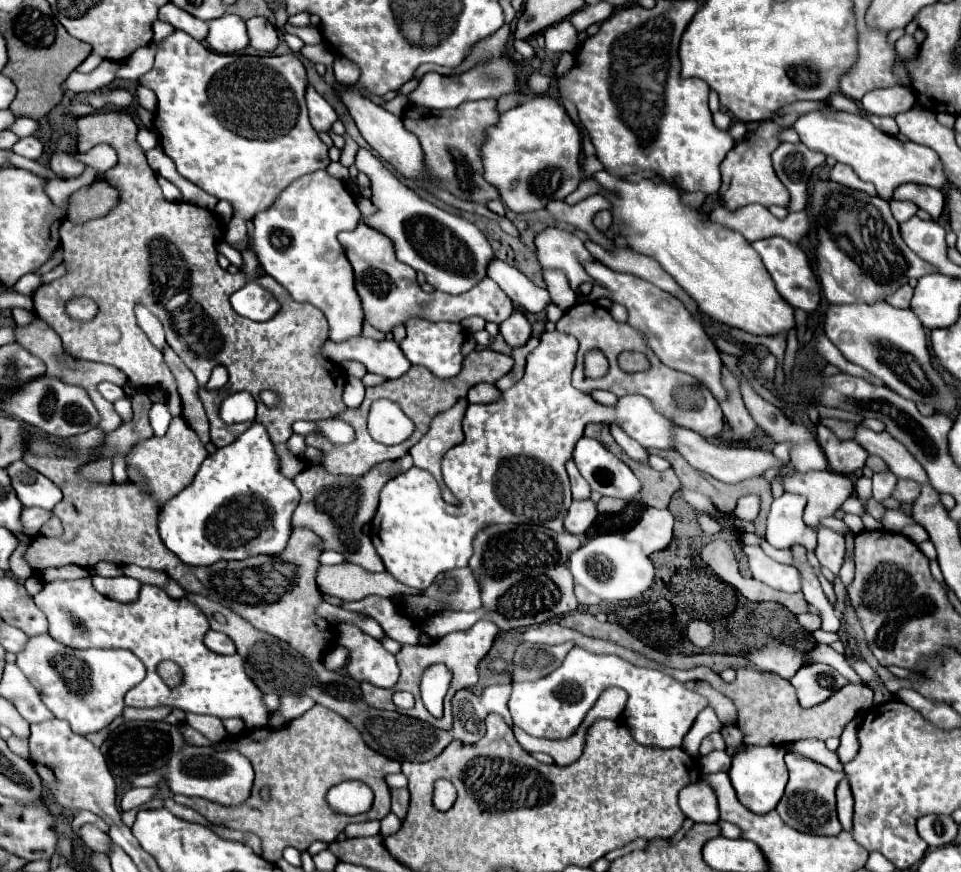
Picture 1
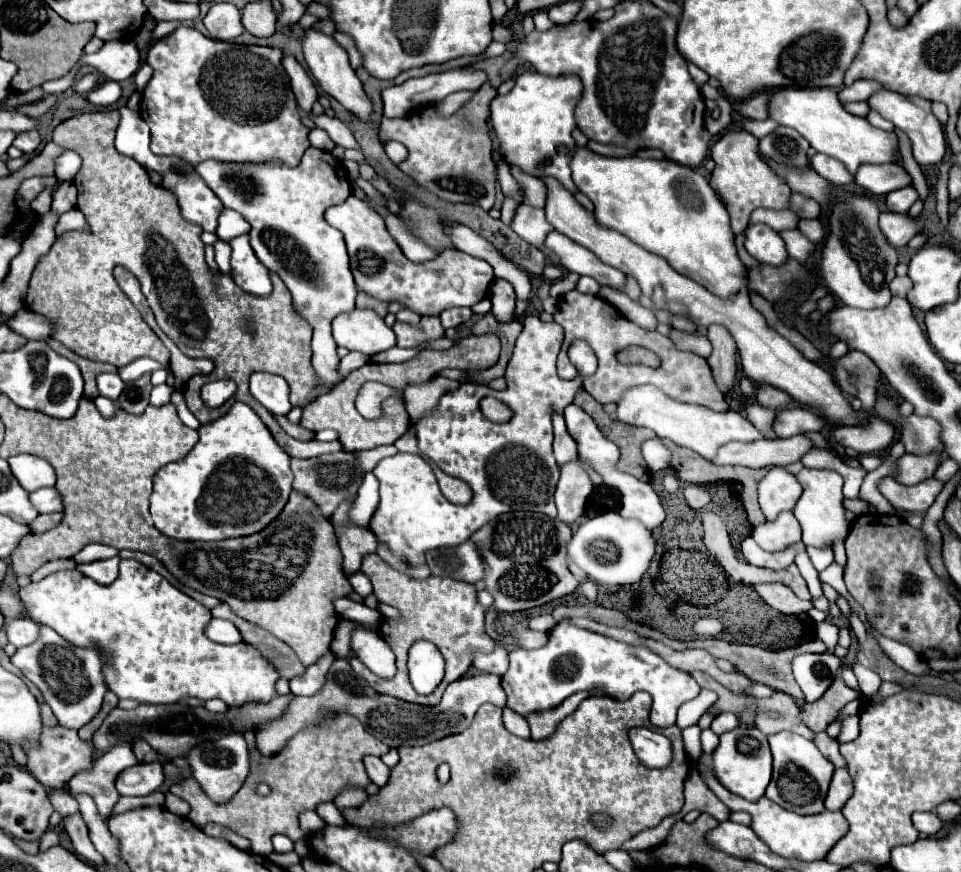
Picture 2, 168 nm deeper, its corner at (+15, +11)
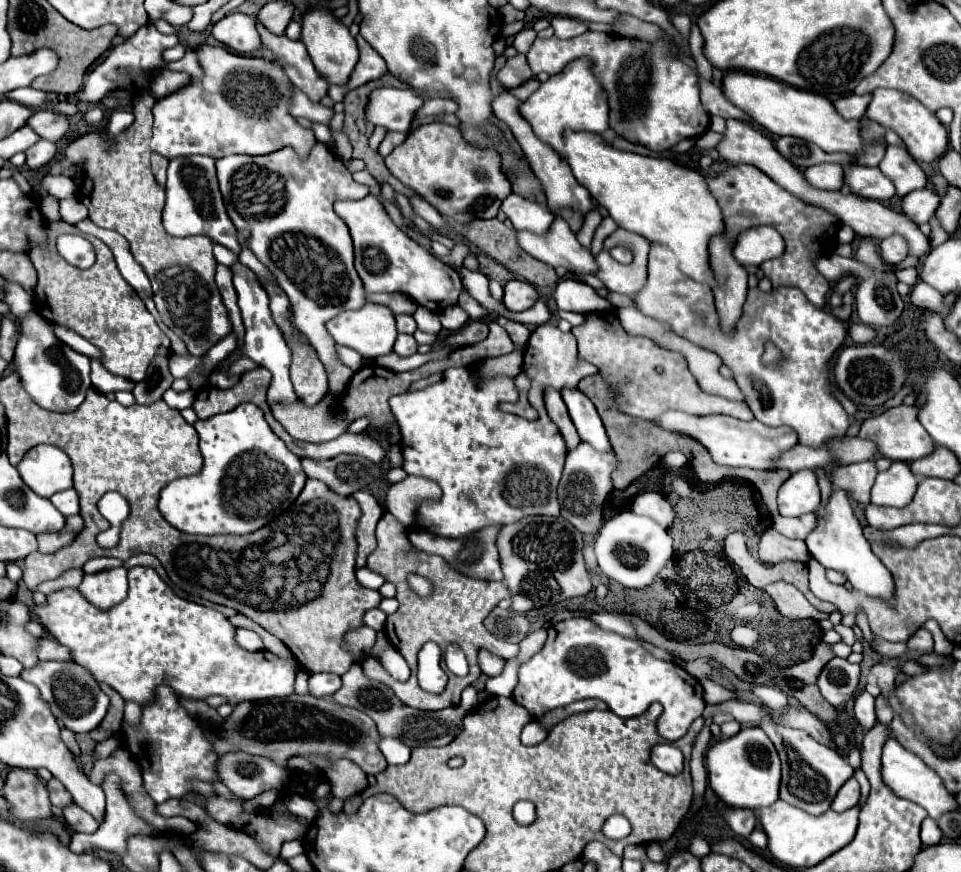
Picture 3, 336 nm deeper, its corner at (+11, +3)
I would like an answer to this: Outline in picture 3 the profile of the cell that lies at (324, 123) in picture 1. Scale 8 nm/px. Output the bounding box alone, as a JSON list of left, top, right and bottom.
[257,22,329,102]

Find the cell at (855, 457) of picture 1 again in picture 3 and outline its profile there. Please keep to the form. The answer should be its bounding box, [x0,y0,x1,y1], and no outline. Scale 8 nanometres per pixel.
[859,406,935,462]

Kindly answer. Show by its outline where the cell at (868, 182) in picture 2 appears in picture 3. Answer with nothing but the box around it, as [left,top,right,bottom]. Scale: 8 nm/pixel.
[845,166,895,202]

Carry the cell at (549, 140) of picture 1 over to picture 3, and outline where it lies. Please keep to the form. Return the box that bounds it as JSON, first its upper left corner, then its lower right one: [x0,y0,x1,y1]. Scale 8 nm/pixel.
[519,58,609,158]

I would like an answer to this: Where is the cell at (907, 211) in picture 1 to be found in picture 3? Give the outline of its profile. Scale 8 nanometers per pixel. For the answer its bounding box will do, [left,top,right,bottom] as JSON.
[901,188,941,224]

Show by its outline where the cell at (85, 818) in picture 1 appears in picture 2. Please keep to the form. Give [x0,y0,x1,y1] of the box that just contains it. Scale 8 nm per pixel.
[69,742,137,818]

